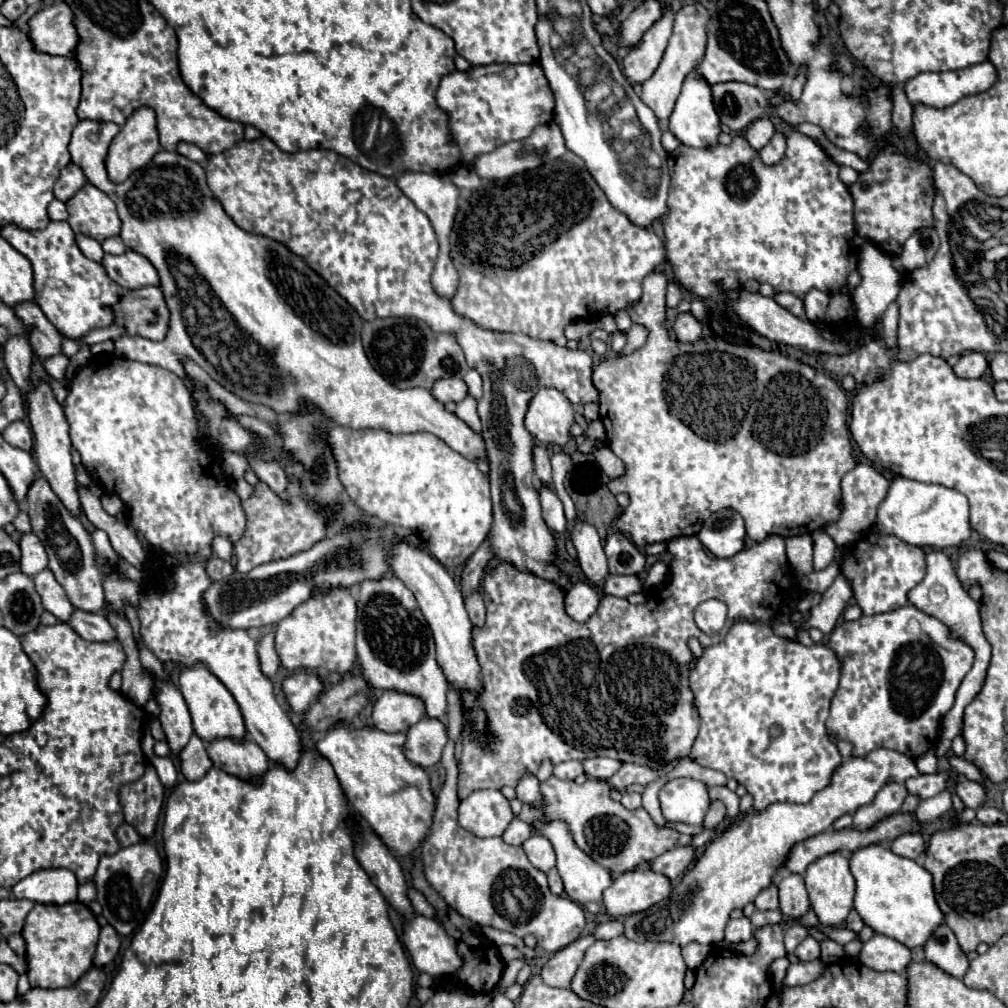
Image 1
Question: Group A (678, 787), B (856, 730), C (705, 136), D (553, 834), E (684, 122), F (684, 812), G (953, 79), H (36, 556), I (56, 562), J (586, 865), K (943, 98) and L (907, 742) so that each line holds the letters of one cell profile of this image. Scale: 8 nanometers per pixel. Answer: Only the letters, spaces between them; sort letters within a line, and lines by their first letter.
A F
B L
C E
D J
G K
H
I

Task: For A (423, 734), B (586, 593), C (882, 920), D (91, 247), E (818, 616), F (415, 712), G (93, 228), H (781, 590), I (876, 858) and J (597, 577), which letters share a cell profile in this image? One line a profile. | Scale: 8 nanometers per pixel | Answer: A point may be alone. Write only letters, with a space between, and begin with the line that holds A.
A
B
C I
D
E
F
G
H
J

